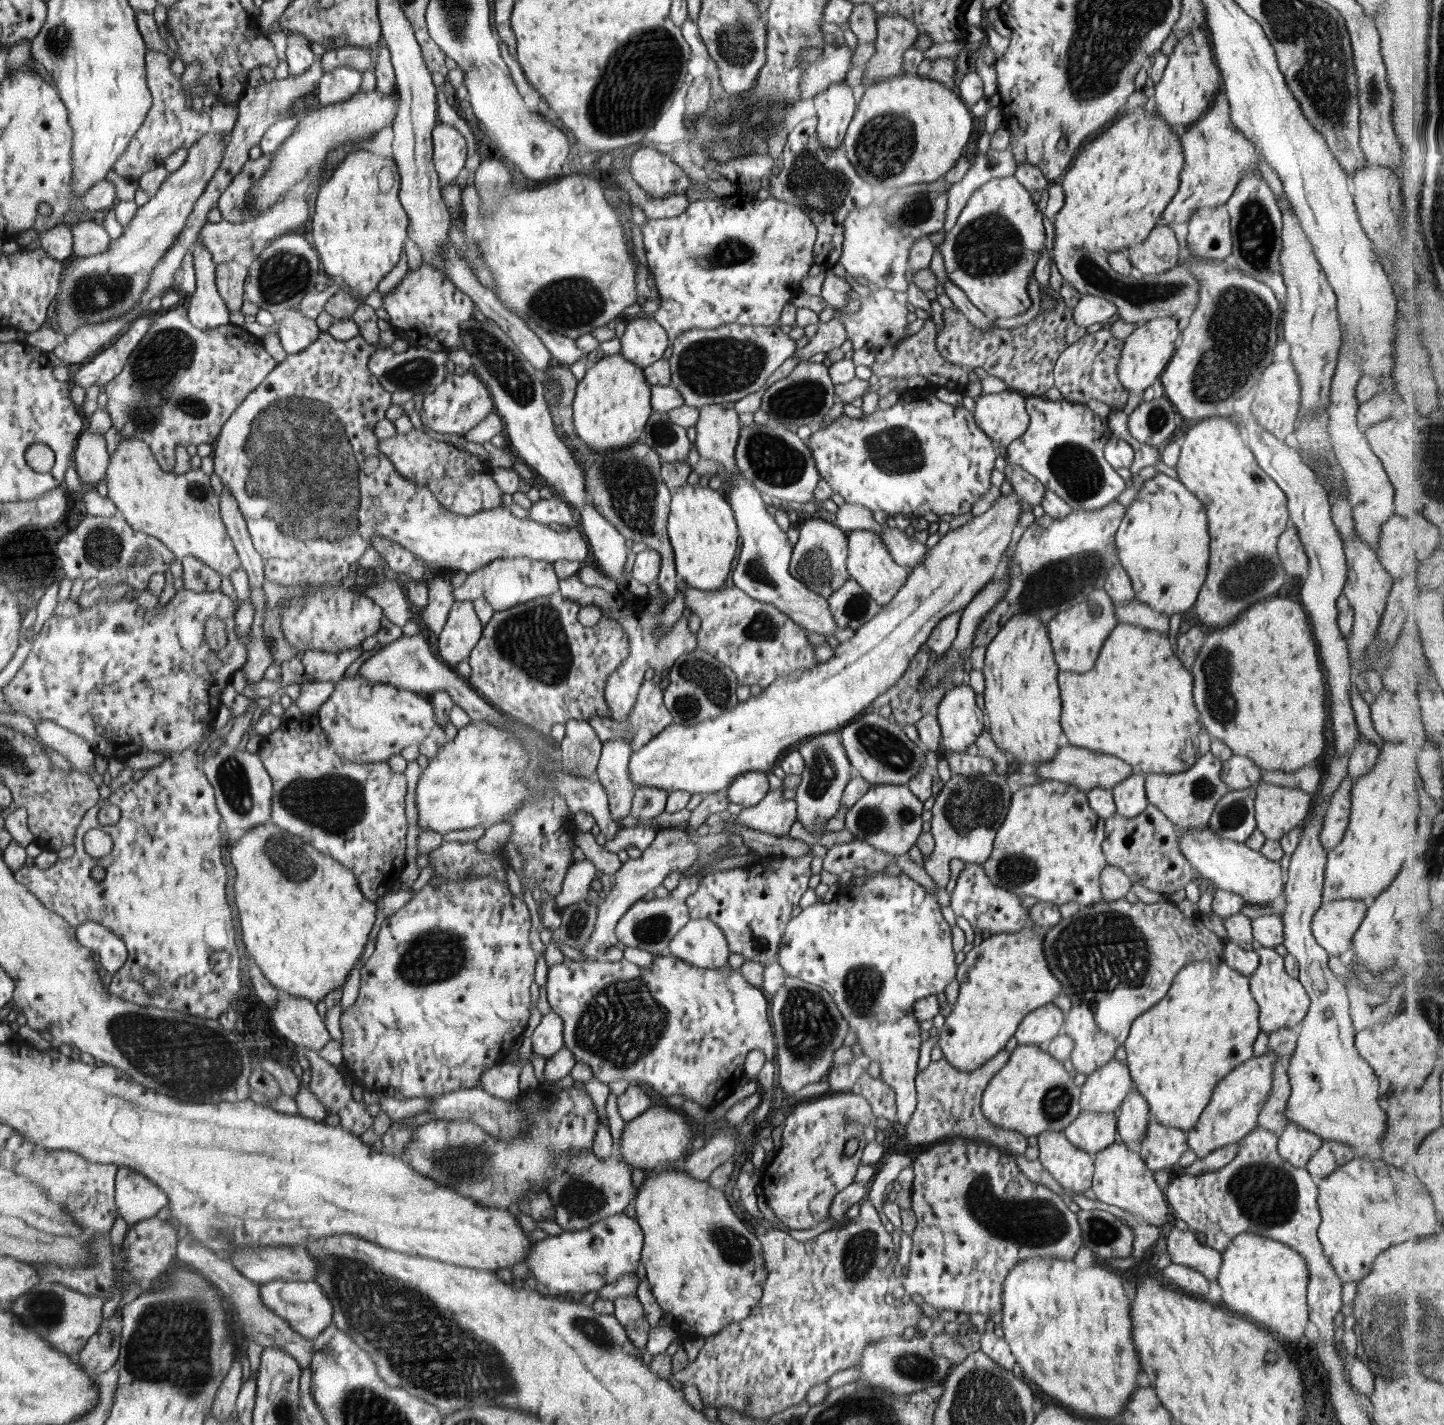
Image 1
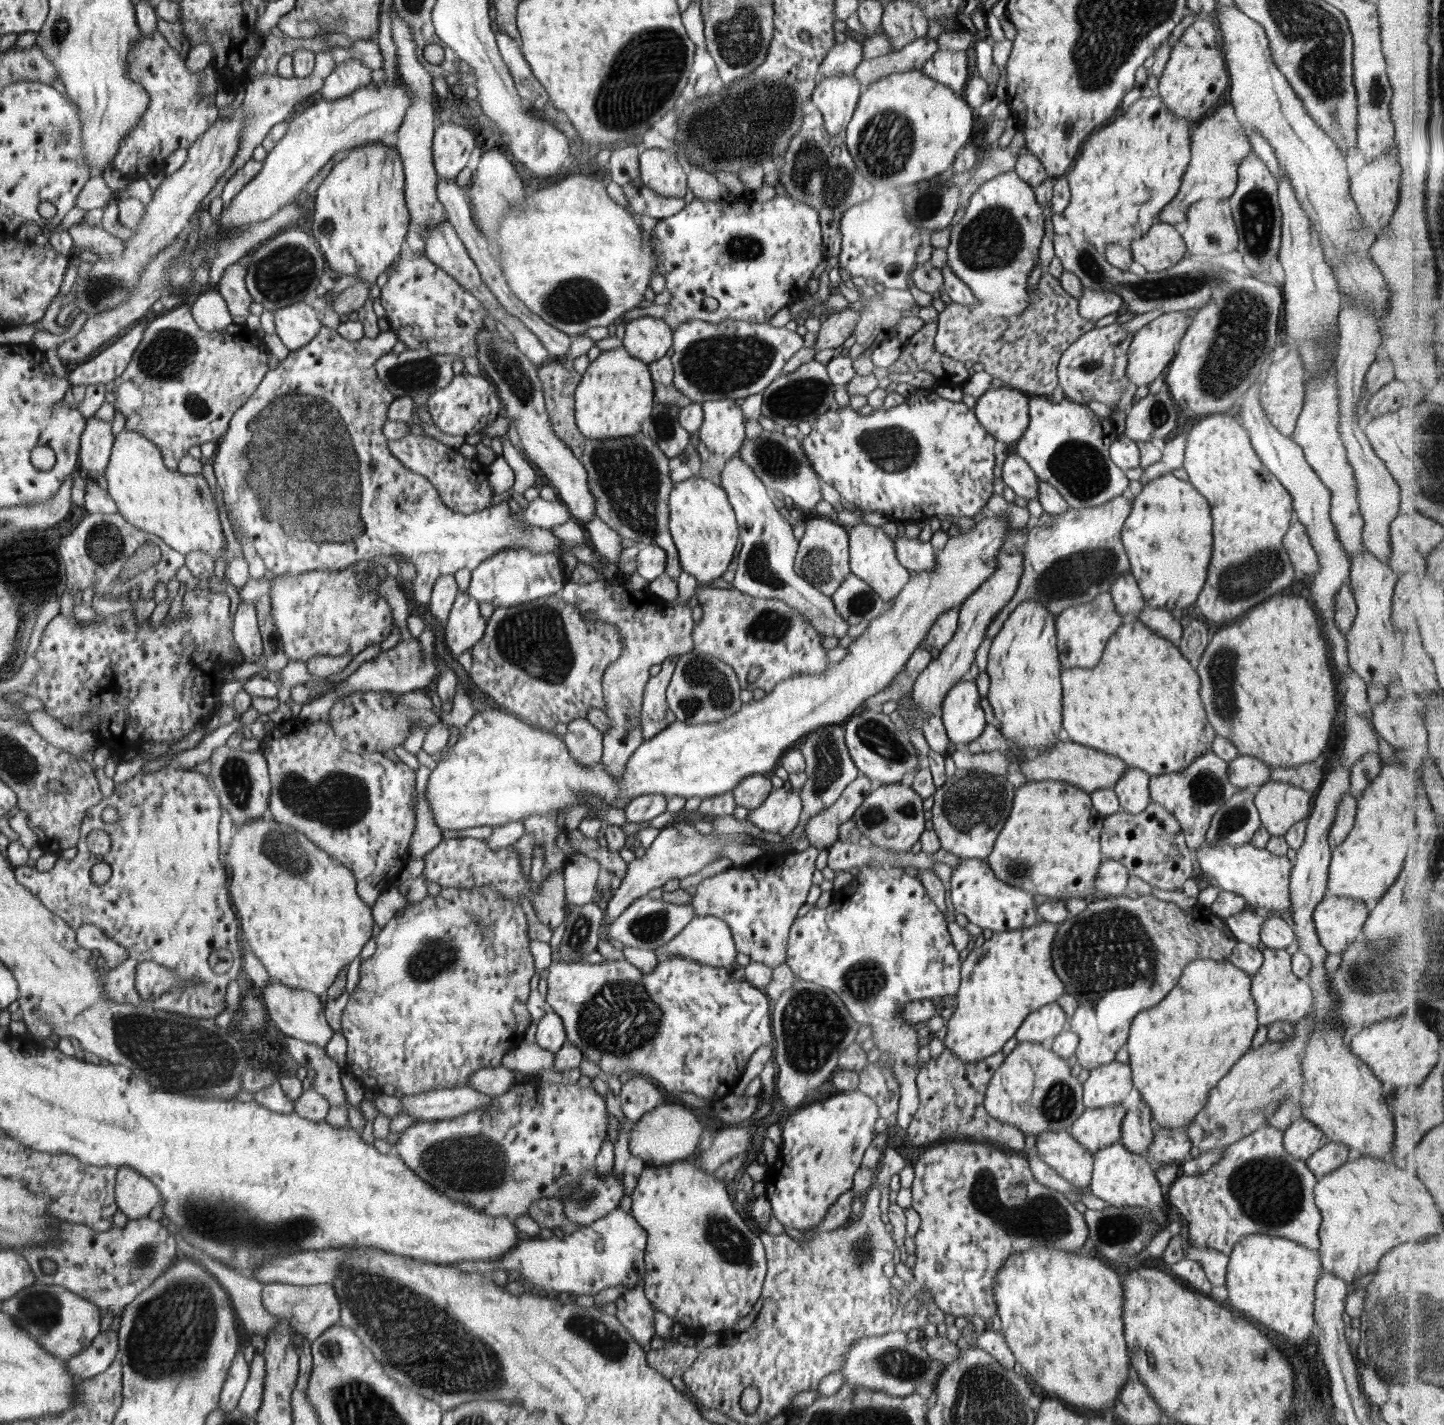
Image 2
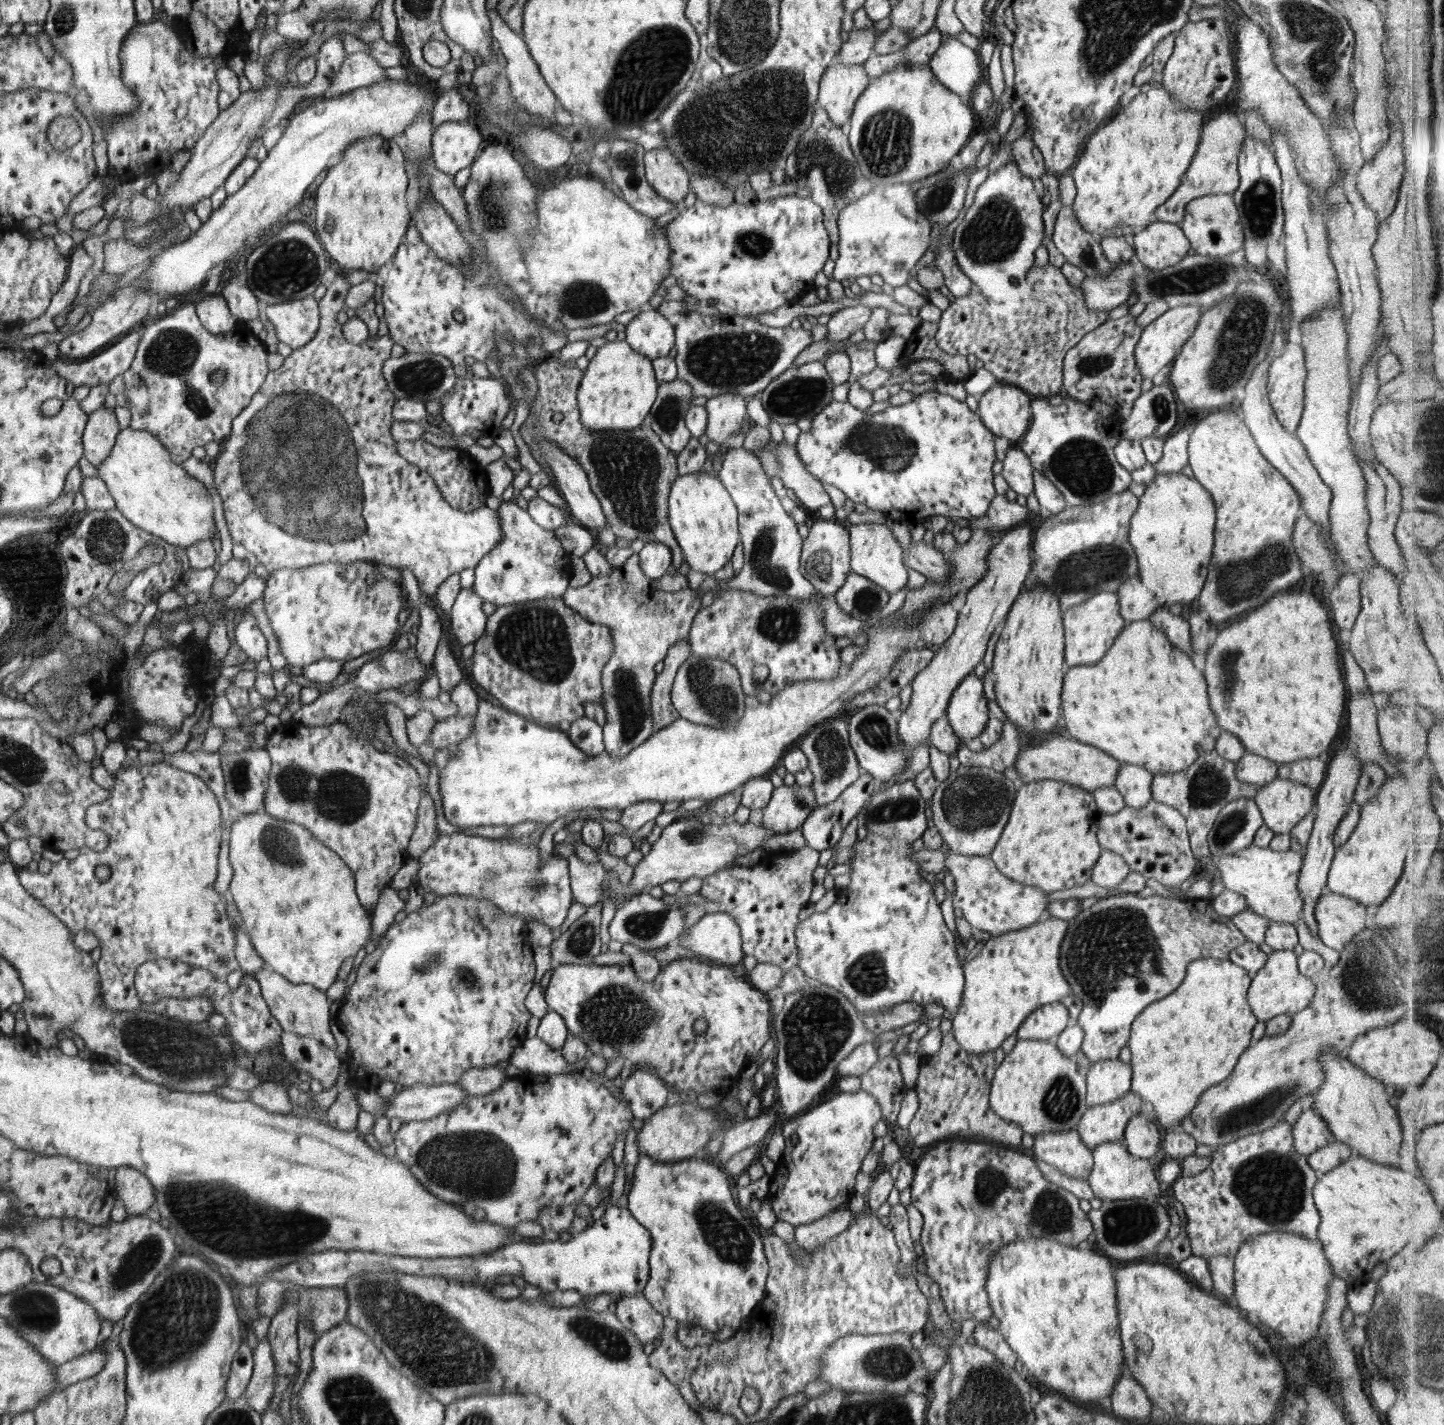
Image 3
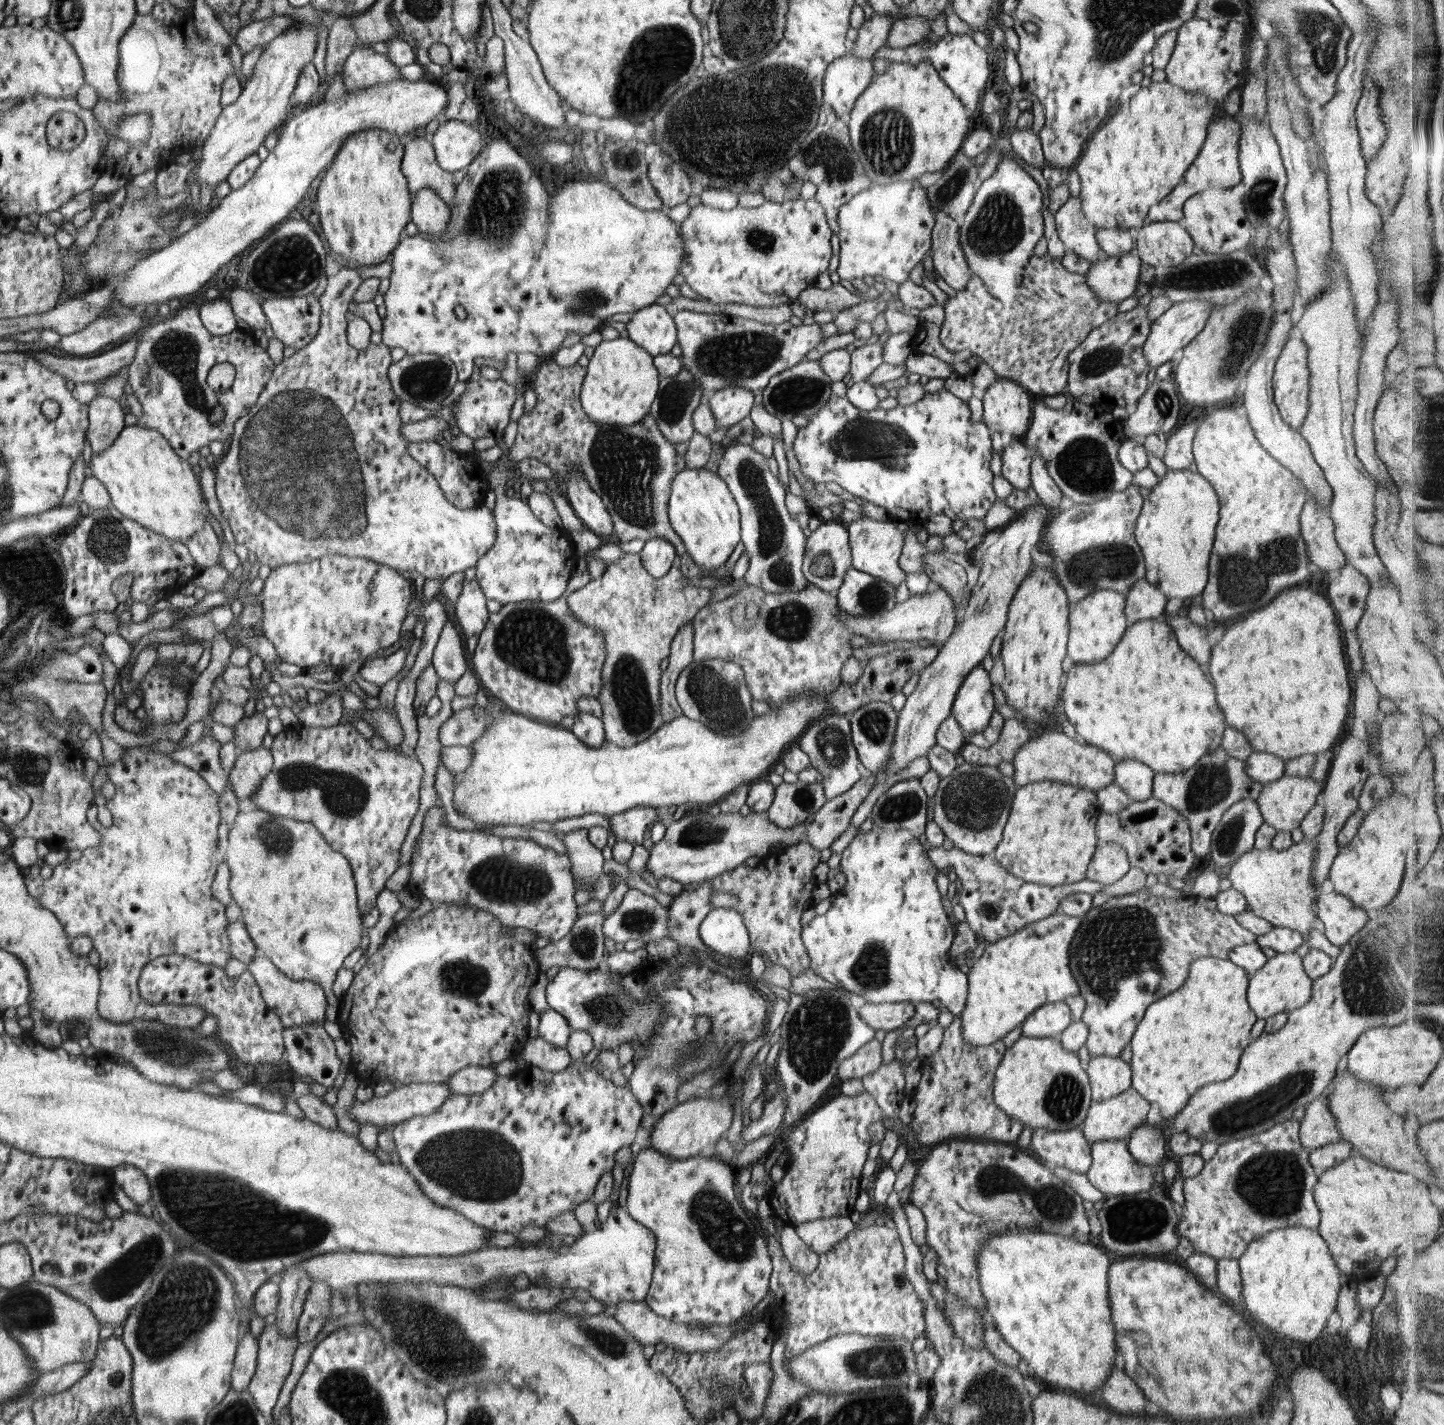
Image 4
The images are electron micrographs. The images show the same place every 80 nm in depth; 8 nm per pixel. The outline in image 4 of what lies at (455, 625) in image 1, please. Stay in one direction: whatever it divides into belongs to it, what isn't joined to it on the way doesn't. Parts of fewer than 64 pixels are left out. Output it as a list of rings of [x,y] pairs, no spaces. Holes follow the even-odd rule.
[[[476,579],[463,584],[460,596],[454,606],[454,618],[457,627],[466,638],[484,631],[489,620],[490,612],[487,609],[487,596]]]

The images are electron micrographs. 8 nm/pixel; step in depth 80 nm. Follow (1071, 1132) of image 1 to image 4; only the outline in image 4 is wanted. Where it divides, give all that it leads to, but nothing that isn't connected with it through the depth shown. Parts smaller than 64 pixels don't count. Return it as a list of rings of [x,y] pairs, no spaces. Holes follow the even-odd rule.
[[[1132,1087],[1107,1101],[1093,1102],[1082,1124],[1086,1140],[1127,1140],[1130,1133],[1146,1123],[1150,1103]]]

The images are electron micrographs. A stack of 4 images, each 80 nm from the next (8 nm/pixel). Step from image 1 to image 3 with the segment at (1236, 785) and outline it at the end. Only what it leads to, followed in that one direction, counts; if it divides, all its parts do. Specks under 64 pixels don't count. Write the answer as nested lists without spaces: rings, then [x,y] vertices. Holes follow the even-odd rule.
[[[1246,752],[1245,755],[1236,762],[1235,769],[1237,777],[1242,782],[1261,787],[1278,777],[1278,767],[1279,765],[1273,760]]]

